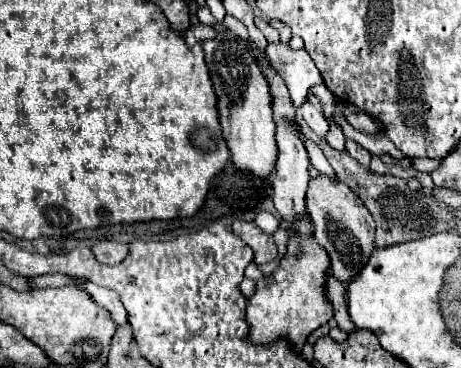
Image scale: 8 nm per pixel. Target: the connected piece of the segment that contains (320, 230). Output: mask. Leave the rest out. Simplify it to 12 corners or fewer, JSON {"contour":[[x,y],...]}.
{"contour":[[309,180],[307,212],[349,284],[375,250],[375,220],[341,182]]}

